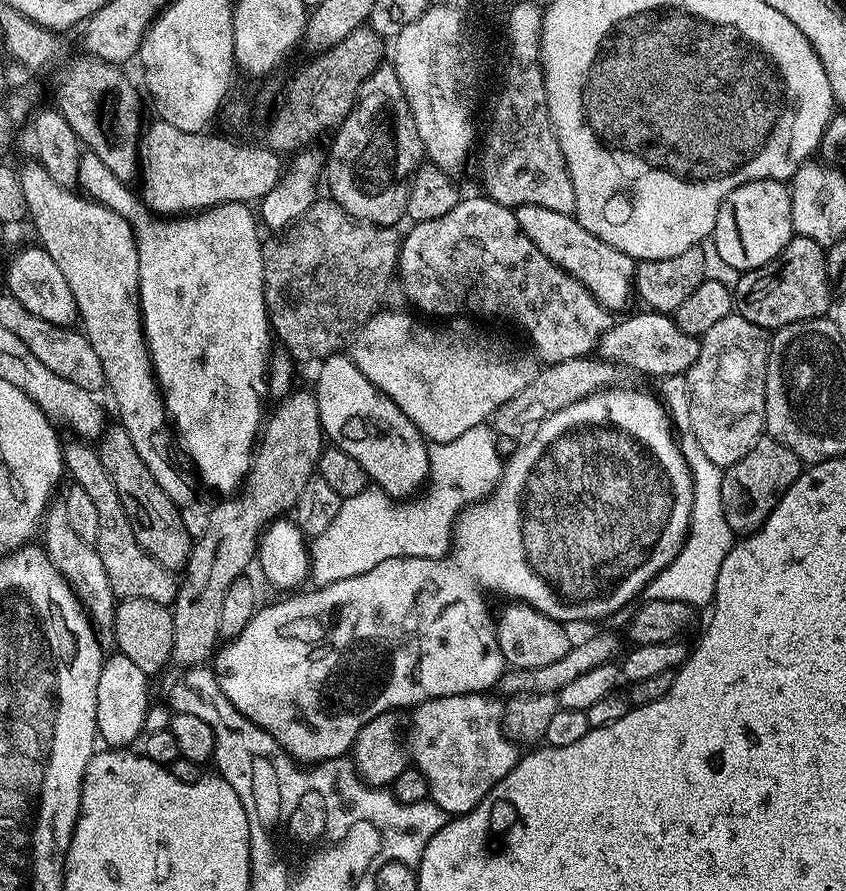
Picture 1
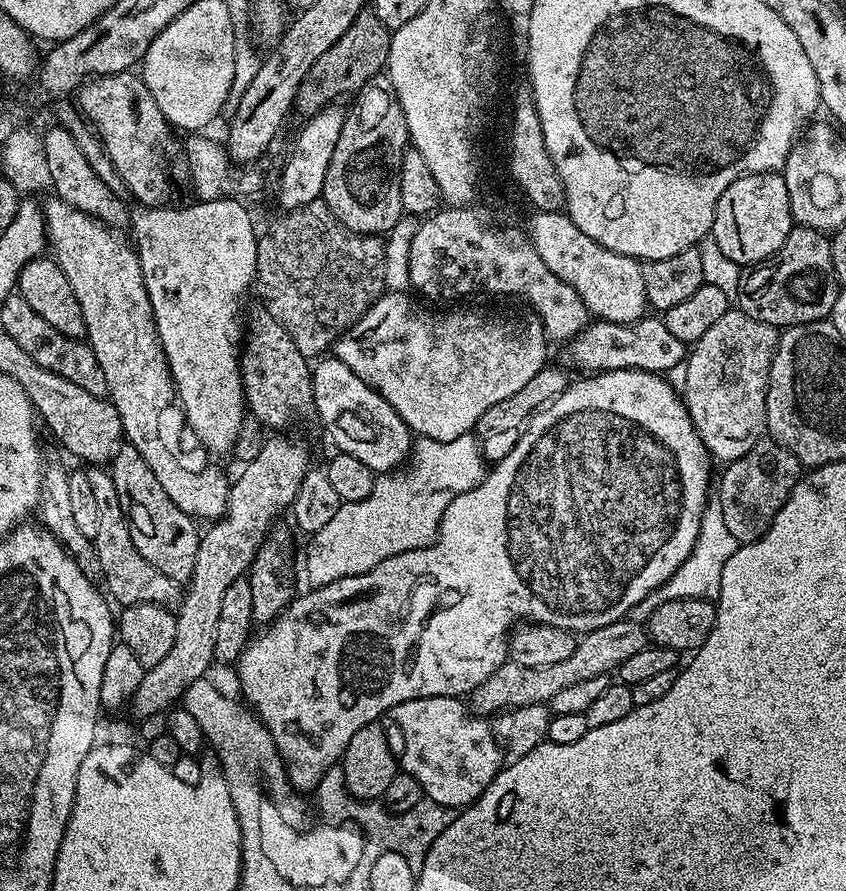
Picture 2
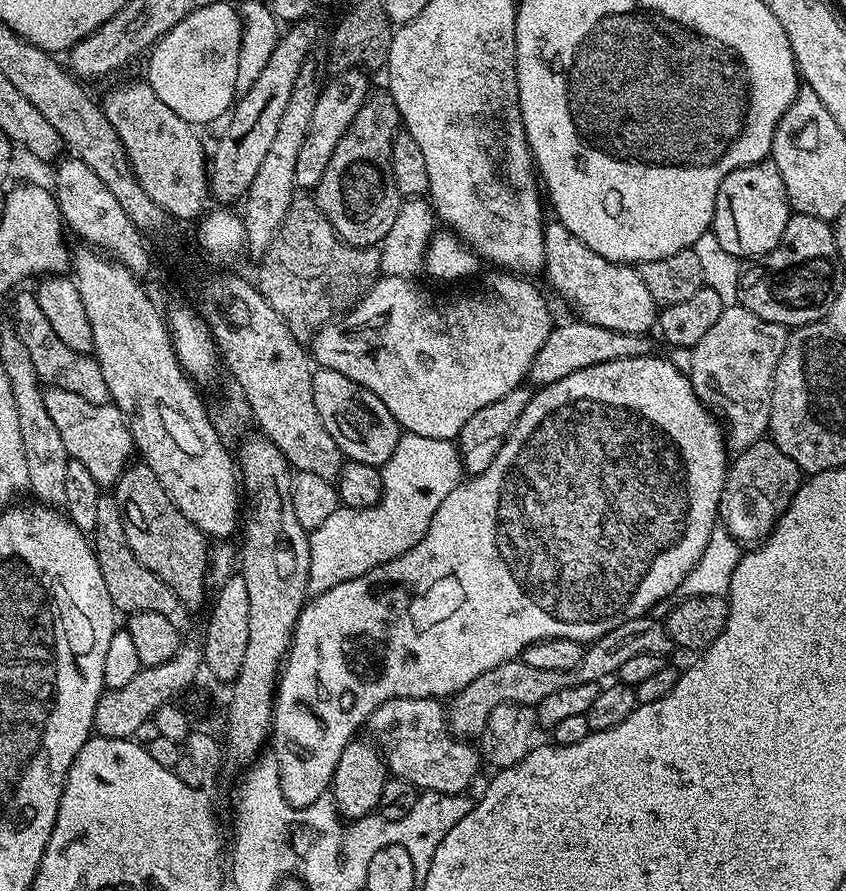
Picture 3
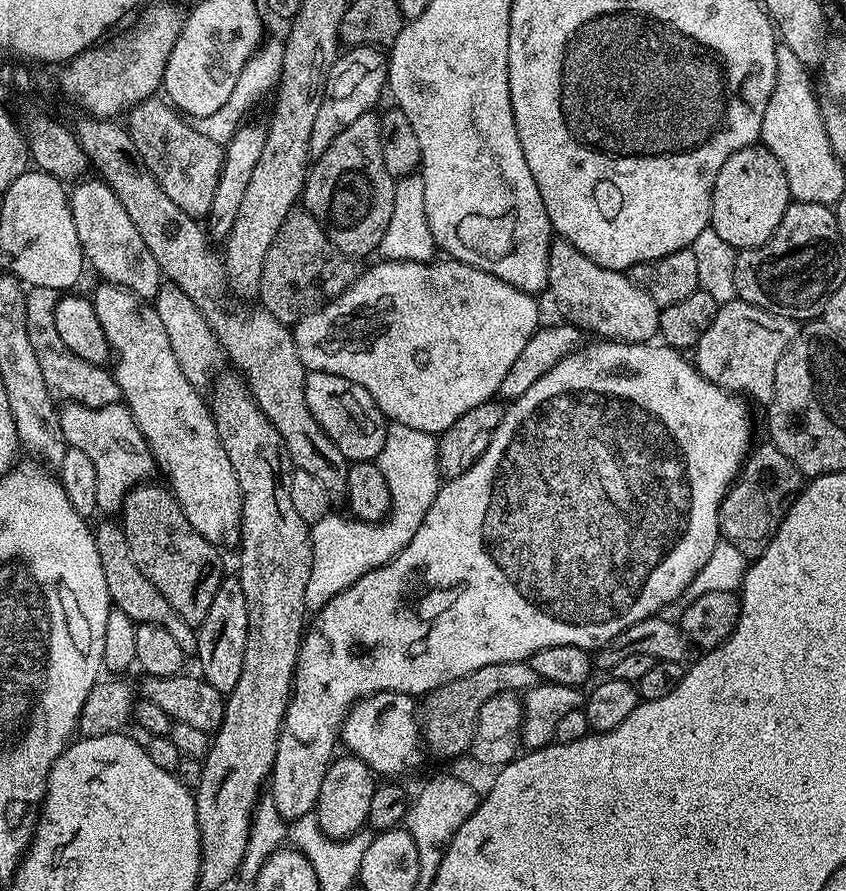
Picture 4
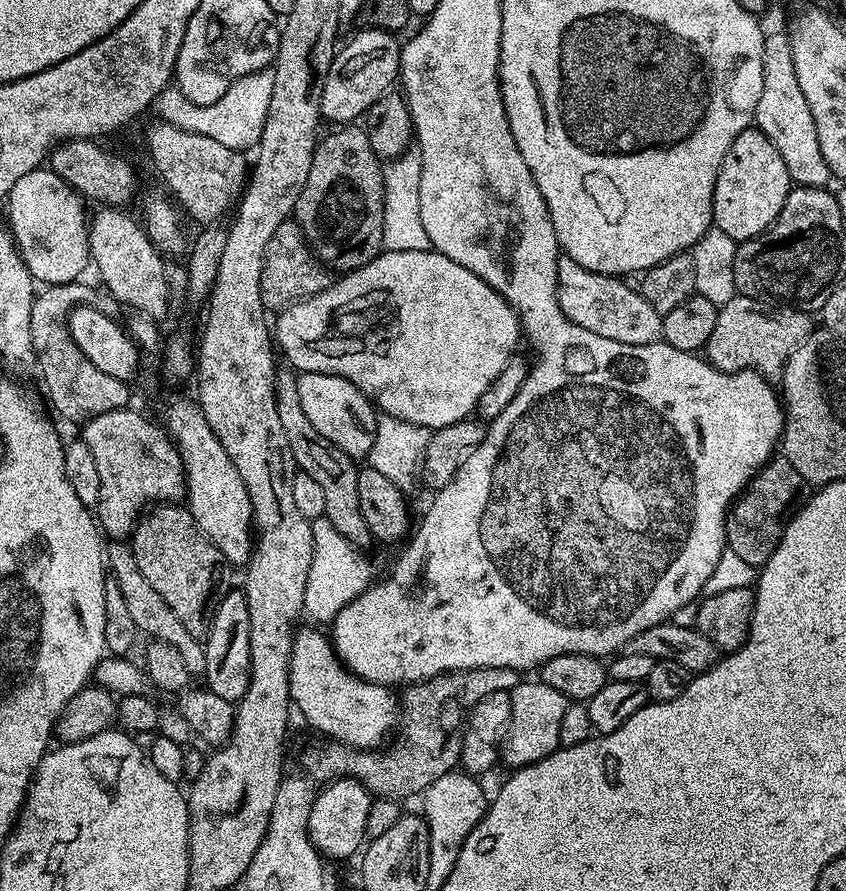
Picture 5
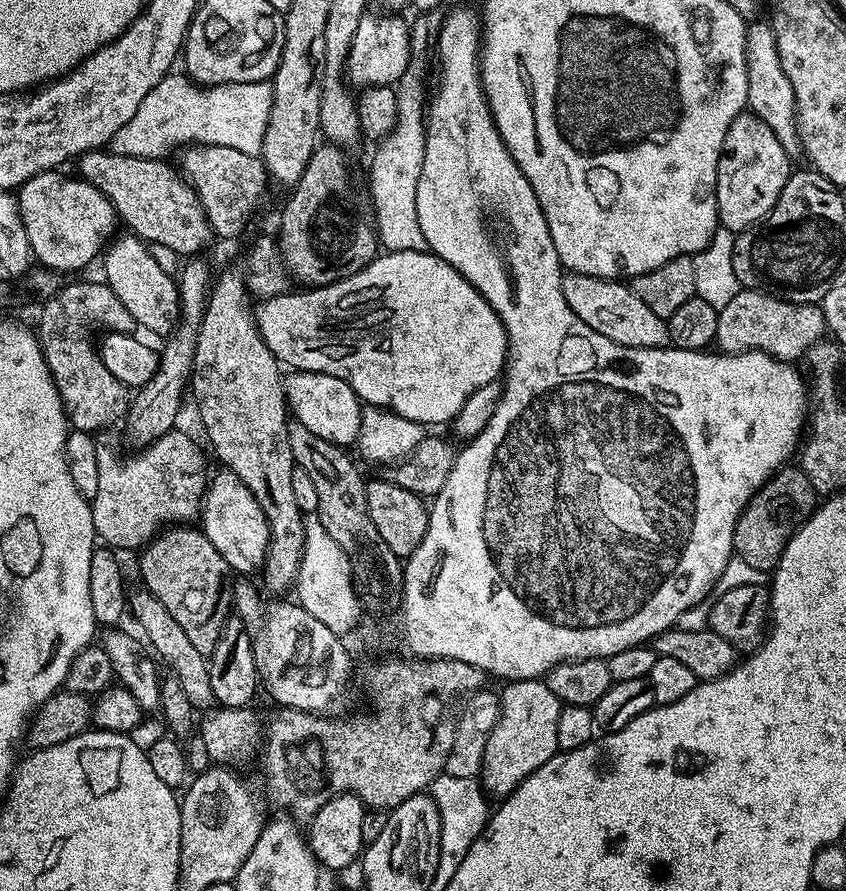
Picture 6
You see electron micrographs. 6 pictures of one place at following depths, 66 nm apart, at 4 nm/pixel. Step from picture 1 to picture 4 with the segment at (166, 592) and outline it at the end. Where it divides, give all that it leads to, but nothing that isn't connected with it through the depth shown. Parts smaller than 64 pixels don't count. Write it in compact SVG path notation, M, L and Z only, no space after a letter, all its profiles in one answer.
M104 520L100 525L98 523L95 525L94 531L98 558L102 558L102 574L106 574L109 601L118 610L122 610L122 614L136 621L137 625L157 624L159 627L164 627L178 642L182 651L186 654L195 653L197 629L187 624L182 614L178 614L178 610L174 610L174 606L166 602L166 594L162 594L162 590L158 590L158 586L154 586L154 582L150 582L150 578L146 578L142 570L138 570L138 562L134 562L130 554L130 546L126 546L123 527L117 521L115 524L112 520Z

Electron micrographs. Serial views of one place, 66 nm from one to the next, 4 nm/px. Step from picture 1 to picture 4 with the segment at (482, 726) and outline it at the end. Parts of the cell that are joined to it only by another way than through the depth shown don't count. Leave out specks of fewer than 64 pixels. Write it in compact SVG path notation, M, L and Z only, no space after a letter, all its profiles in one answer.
M379 692L357 700L340 728L339 739L351 755L367 761L384 778L400 778L396 776L414 771L426 757L417 701L401 692Z

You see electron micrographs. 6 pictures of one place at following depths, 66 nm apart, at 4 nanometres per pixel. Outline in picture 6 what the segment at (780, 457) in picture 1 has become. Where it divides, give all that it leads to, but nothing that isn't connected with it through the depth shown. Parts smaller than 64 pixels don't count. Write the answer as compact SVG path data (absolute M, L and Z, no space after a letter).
M785 466L777 470L762 487L759 488L742 510L738 522L734 526L732 551L735 555L754 566L757 570L771 573L780 562L788 539L796 533L796 529L816 511L818 494L806 478L806 474L798 466Z

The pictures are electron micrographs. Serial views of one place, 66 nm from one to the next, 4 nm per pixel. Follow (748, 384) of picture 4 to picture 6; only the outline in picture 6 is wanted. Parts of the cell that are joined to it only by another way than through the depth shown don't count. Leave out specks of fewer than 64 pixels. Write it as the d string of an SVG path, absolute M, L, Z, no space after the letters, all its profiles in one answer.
M741 290L718 311L718 330L714 344L724 354L755 352L763 348L785 348L788 352L804 354L822 339L825 332L823 307L794 304L764 290Z

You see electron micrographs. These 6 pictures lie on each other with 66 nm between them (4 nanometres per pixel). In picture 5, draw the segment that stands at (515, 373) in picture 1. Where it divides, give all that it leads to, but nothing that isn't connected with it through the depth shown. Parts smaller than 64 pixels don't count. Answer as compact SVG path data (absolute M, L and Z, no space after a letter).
M394 250L393 252L381 251L366 266L345 272L336 280L333 279L326 290L314 294L308 300L299 300L297 304L289 304L287 308L279 313L280 316L274 322L274 344L277 349L284 351L291 367L297 373L317 372L318 374L334 374L346 378L362 394L372 401L373 405L383 415L402 418L406 422L414 422L418 426L435 430L442 426L450 426L459 420L469 419L476 411L476 404L486 394L486 390L506 370L512 356L517 355L516 343L522 340L522 329L520 327L520 317L516 315L515 309L510 306L510 302L494 286L487 284L474 270L466 270L466 266L458 266L450 258L446 258L442 253L429 250L419 252L418 250Z

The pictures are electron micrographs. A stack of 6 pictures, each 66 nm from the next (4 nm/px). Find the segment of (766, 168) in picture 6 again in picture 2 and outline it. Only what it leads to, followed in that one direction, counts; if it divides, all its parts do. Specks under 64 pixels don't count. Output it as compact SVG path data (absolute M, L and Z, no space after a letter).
M779 171L747 172L722 190L710 234L723 254L736 264L755 266L780 249L793 227L790 194L786 194L783 175Z

